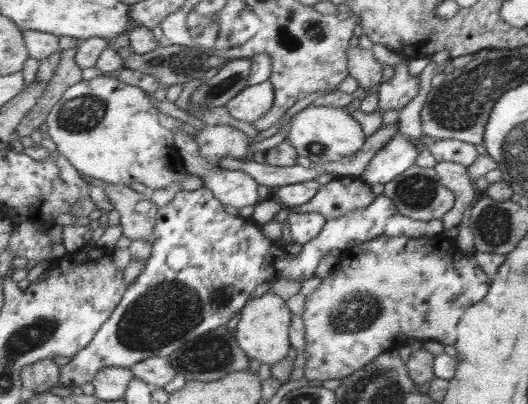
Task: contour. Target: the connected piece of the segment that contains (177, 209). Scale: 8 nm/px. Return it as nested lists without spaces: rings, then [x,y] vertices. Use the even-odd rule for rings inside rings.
[[[204,186],[191,192],[180,190],[167,206],[158,208],[155,228],[153,228],[151,256],[144,265],[144,269],[134,282],[128,284],[121,302],[97,329],[88,346],[77,352],[68,364],[60,366],[59,386],[73,388],[83,386],[86,382],[93,382],[97,371],[105,367],[131,368],[133,364],[152,357],[168,358],[185,342],[225,325],[250,300],[251,292],[257,286],[279,280],[279,278],[287,278],[295,282],[313,278],[316,276],[319,262],[332,250],[353,248],[354,245],[377,238],[377,236],[433,237],[444,230],[441,220],[413,220],[403,216],[397,212],[393,202],[382,194],[377,196],[367,209],[349,212],[335,220],[327,220],[316,238],[309,239],[309,242],[303,245],[301,253],[289,255],[286,249],[277,246],[274,241],[270,241],[265,236],[262,226],[252,219],[231,216],[225,212],[224,208],[224,205]],[[175,246],[183,246],[189,252],[189,266],[185,266],[179,272],[171,270],[165,260],[167,250]]]

